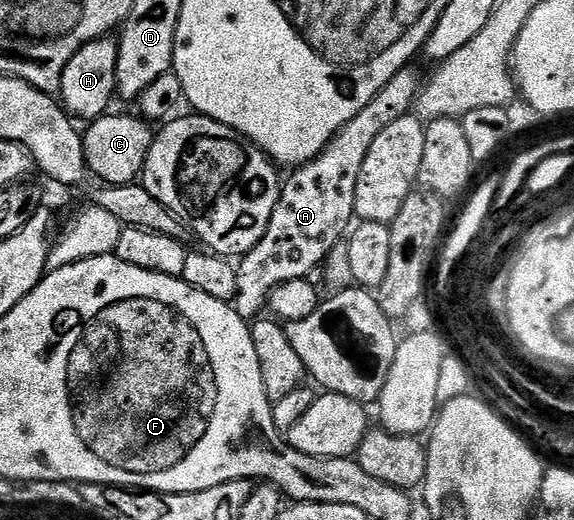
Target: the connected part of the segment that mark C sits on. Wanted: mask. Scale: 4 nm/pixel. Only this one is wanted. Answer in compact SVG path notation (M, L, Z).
M136 114L112 115L99 116L83 129L82 139L88 170L93 177L101 176L104 184L135 184L141 179L144 163L150 154L154 128L149 121Z

